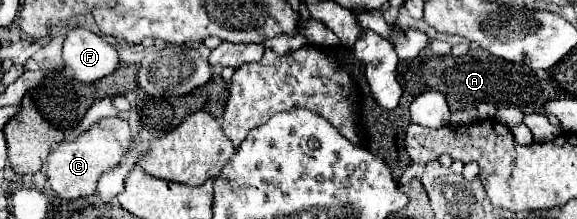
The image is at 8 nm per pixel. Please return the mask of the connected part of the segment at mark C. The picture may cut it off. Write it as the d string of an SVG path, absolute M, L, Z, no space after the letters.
M112 116L102 118L100 122L90 126L86 132L82 132L72 142L58 144L46 160L46 176L48 176L52 190L60 198L66 198L66 200L92 196L96 192L100 174L108 168L114 168L120 162L120 158L128 150L131 140L132 134L128 122L118 116Z

